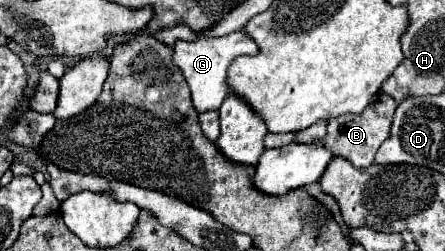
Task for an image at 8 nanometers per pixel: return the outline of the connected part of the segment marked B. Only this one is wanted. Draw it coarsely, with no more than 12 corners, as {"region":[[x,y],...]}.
{"region":[[378,93],[362,113],[328,121],[326,149],[372,165],[390,135],[394,99]]}

